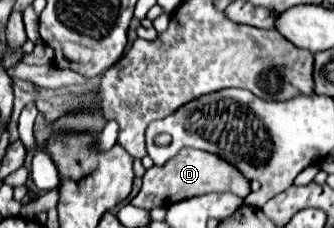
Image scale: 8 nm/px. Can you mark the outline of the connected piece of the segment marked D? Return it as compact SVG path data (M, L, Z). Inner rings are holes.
M183 148L165 166L161 166L161 168L153 166L145 172L143 186L141 186L139 194L131 200L131 204L137 208L149 210L155 206L169 206L169 204L187 200L191 196L201 196L201 194L209 194L209 192L231 192L231 194L237 194L239 198L245 198L251 190L249 190L249 182L245 182L241 172L237 172L233 166L229 166L215 154L201 152L195 148Z

